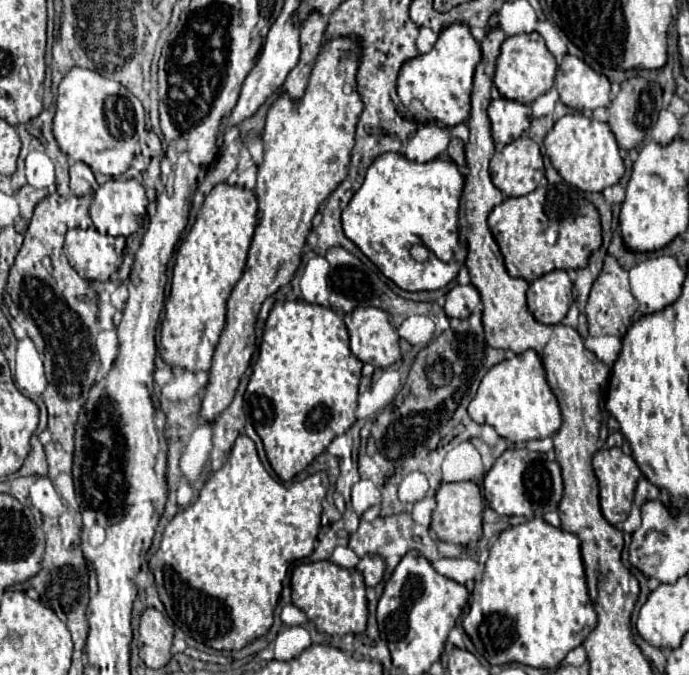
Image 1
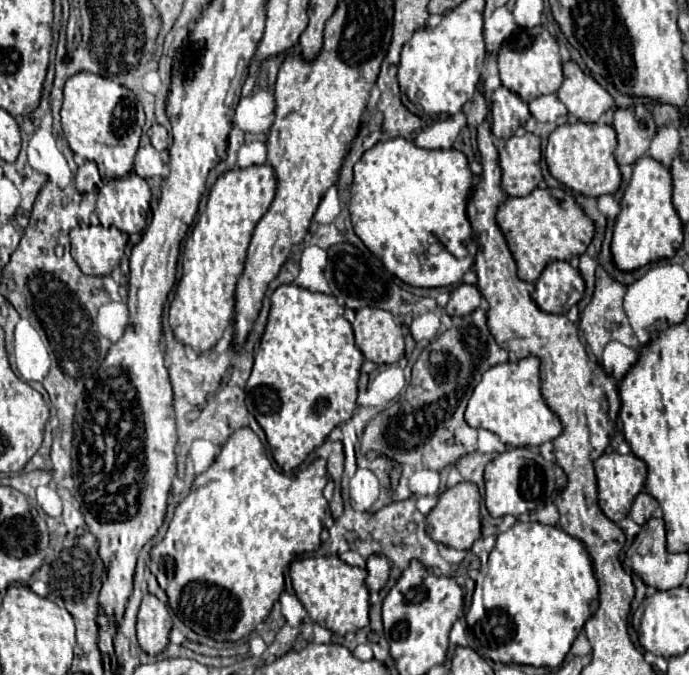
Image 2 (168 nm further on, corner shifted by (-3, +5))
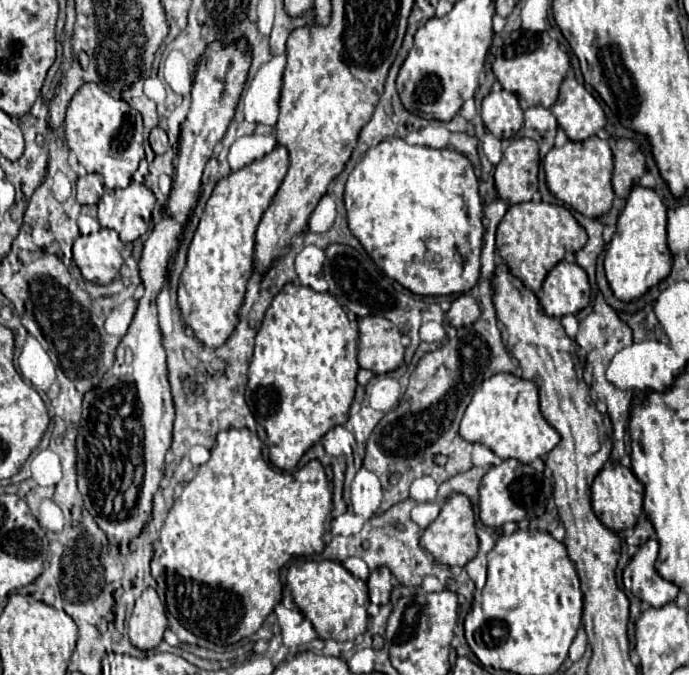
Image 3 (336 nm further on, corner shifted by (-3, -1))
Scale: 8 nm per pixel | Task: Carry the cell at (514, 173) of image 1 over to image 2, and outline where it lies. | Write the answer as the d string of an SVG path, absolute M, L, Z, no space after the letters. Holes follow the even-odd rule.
M531 132L513 134L499 148L499 164L503 170L501 186L509 196L531 194L543 180L541 138Z

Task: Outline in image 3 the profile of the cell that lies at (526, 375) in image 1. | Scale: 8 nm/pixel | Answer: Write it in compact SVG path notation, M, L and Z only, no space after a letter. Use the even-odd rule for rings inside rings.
M495 374L483 382L463 414L459 434L467 442L487 446L501 460L515 458L521 464L531 464L535 458L543 458L561 440L541 416L537 386L531 380L517 378L515 374Z

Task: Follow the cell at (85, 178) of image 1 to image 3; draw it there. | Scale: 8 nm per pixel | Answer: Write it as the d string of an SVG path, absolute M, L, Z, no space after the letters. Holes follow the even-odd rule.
M85 174L77 180L77 202L79 204L97 204L105 194L103 178L99 174Z

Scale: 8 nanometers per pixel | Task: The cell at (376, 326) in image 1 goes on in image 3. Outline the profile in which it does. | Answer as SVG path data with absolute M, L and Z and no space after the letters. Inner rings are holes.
M365 316L359 322L359 366L373 374L387 374L403 362L401 332L381 316Z

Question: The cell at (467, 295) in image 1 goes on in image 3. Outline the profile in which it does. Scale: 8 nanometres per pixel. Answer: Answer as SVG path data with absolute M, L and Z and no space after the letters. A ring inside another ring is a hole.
M461 294L459 298L453 300L447 312L447 322L455 328L461 328L461 326L473 324L479 316L481 316L481 310L479 310L477 300L471 294Z

